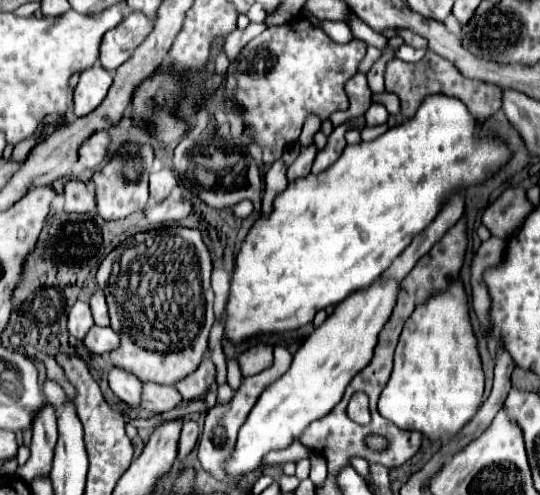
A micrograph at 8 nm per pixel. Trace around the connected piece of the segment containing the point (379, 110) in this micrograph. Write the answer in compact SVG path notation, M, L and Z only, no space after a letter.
M373 103L373 105L367 109L365 117L367 117L367 127L373 127L373 125L385 123L387 117L389 117L389 113L387 113L387 109L385 109L381 103Z

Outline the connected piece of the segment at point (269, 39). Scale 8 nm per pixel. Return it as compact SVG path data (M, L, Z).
M297 15L285 25L267 27L259 37L249 41L237 61L229 67L227 95L245 107L245 137L257 139L263 153L263 163L281 159L283 151L297 143L305 119L319 115L321 121L329 119L333 111L349 109L345 83L359 71L367 43L353 37L349 43L337 43L323 29L311 25L303 15Z

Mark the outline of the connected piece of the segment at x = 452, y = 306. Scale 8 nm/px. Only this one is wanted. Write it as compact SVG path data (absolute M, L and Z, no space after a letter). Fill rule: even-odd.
M457 281L451 289L447 289L447 293L443 293L443 297L433 297L427 305L419 305L419 309L415 309L415 313L407 319L395 351L393 373L379 397L379 413L393 421L399 429L419 431L429 441L443 441L459 435L459 431L475 417L483 401L483 381L485 377L477 351L477 339L469 323L467 295L463 285Z

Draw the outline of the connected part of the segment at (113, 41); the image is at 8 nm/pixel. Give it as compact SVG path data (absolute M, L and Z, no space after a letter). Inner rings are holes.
M129 13L117 27L103 35L99 55L101 65L113 73L131 57L131 53L143 43L151 29L153 25L143 13Z

